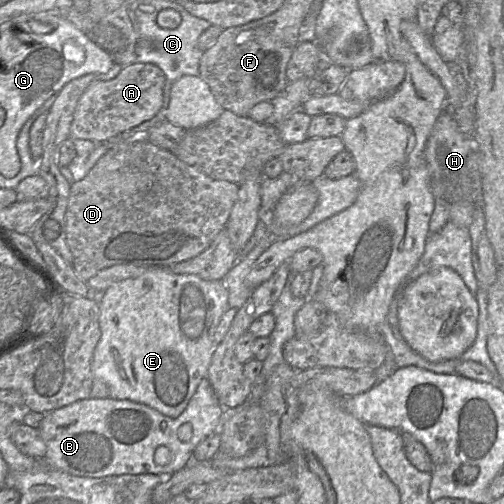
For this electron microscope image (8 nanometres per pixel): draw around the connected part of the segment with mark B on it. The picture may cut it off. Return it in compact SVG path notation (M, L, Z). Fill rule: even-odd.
M208 378L201 380L187 407L176 418L165 416L149 406L131 400L110 397L83 399L44 415L38 427L46 444L46 454L41 462L48 468L80 477L100 478L125 474L157 474L168 477L194 461L196 446L206 437L218 432L222 421L223 410ZM185 423L191 425L192 436L187 441L181 441L177 430Z

